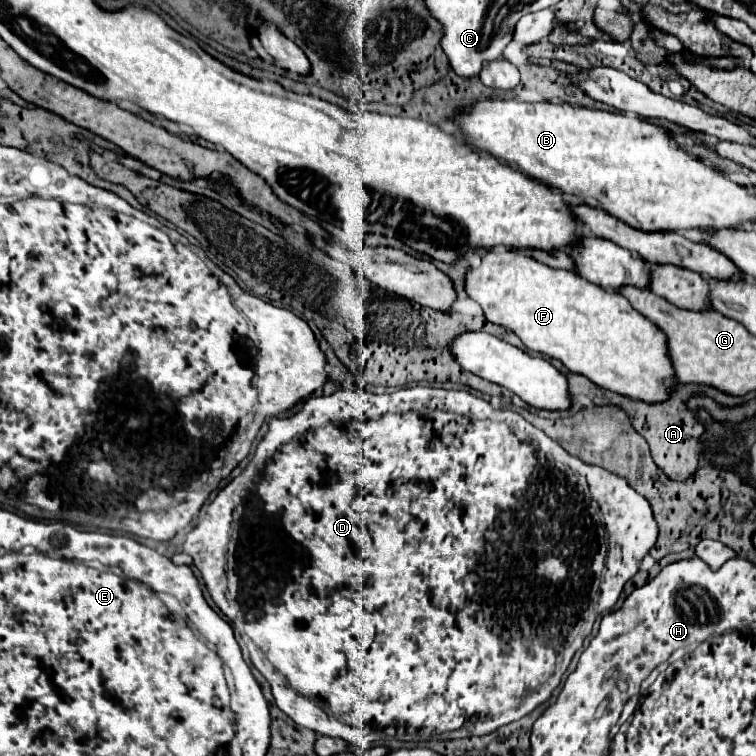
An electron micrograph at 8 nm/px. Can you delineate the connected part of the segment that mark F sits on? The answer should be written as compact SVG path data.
M494 248L488 252L488 256L482 256L480 268L472 268L466 274L466 292L482 306L490 322L512 330L526 348L560 360L570 372L586 376L600 388L640 402L666 402L678 384L668 356L666 334L646 316L634 310L622 294L614 294L602 286L586 282L574 272L540 264L520 250Z

